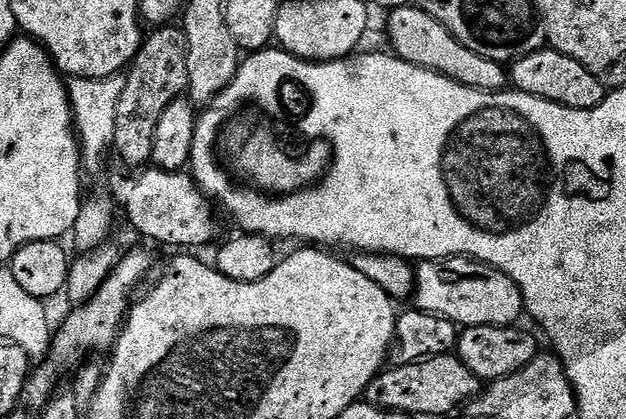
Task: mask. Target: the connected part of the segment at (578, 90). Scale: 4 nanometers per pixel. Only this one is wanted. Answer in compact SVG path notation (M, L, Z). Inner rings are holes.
M545 47L526 55L522 59L511 62L510 85L515 92L534 95L538 99L546 99L550 103L558 103L567 109L586 111L598 107L604 102L606 87L578 59L570 59L570 55L562 55L557 49Z

